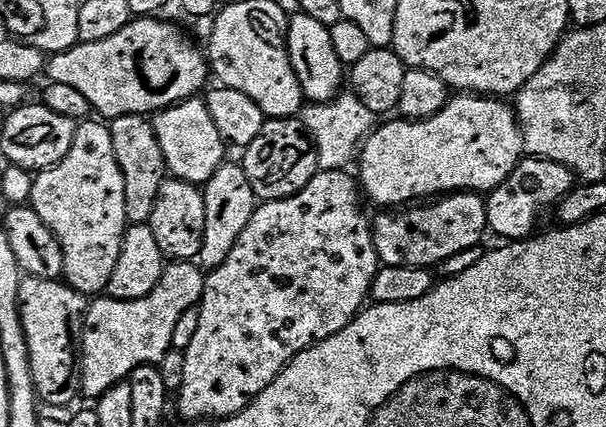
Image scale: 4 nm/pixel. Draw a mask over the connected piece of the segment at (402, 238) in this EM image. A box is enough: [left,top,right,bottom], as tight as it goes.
[372,191,488,269]

